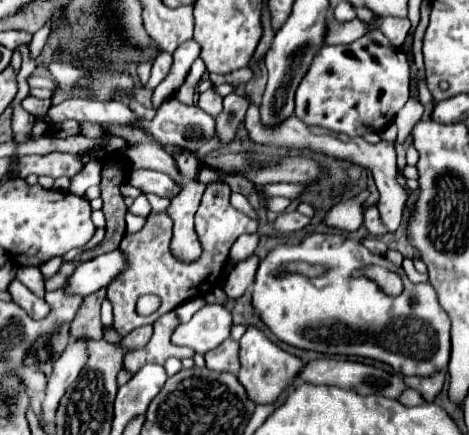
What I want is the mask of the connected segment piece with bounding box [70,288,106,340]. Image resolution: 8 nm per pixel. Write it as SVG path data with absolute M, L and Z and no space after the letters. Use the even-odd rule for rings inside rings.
M106 288L84 296L84 302L76 314L76 318L72 320L74 324L74 332L70 332L70 336L88 336L90 340L100 340L102 338L102 322L96 324L94 322L94 304L96 310L100 310L100 302L106 298Z

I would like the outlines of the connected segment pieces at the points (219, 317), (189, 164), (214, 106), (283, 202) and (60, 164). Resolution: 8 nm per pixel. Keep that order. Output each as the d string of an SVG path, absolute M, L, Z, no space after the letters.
M206 304L188 324L180 324L172 336L174 344L188 346L198 354L214 350L226 338L230 338L232 314L224 306Z
M182 150L182 152L178 152L178 154L174 154L172 156L174 160L176 160L176 166L178 166L178 170L186 176L186 178L194 178L194 174L196 174L196 168L198 168L198 160L194 158L194 154L190 152L190 150Z
M212 86L210 90L206 90L204 94L200 94L200 102L198 106L208 112L210 116L216 116L218 112L222 112L222 96L216 94L216 88Z
M274 196L274 198L268 198L266 206L268 206L268 210L270 210L270 212L274 212L274 214L280 214L280 212L284 212L284 210L290 206L290 200L288 200L288 198Z
M52 152L50 156L22 156L18 160L18 176L26 178L30 174L36 176L52 176L52 178L60 178L60 176L76 176L78 172L82 172L84 164L72 156L72 154L56 154Z

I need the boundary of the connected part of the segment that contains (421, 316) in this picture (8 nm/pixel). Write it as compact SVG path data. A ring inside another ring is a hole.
M310 234L300 244L280 244L268 252L268 256L260 262L256 272L256 282L252 290L252 306L260 314L260 320L270 328L270 332L284 344L302 350L314 350L330 356L362 356L380 360L390 364L394 370L404 376L430 376L448 366L450 360L450 318L446 310L440 306L438 296L430 284L412 284L404 274L402 266L394 266L384 256L372 254L362 246L360 240L348 234ZM290 262L308 262L308 264L324 264L328 272L318 278L308 278L298 272L278 274L278 268ZM382 264L388 270L394 270L404 280L404 292L396 298L386 296L378 284L368 278L352 278L352 272L368 266Z

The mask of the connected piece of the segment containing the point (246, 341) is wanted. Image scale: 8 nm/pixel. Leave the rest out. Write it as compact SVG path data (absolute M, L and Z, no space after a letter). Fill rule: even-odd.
M248 326L246 334L240 340L240 372L238 372L238 380L246 388L246 394L254 404L274 404L282 396L282 392L290 384L294 384L294 380L298 378L302 366L304 364L302 364L300 358L296 358L296 356L284 352L282 348L278 348L256 326Z

